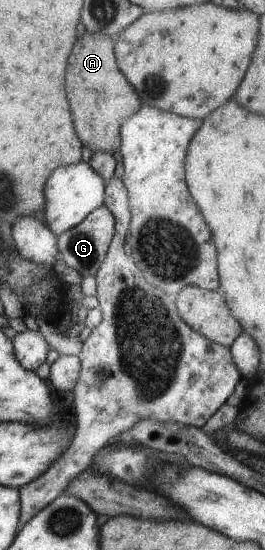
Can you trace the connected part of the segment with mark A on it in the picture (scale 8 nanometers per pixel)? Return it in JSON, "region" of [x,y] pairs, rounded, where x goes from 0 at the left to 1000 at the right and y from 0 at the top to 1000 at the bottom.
{"region":[[[313,62],[268,87],[245,127],[245,167],[275,211],[275,233],[298,255],[343,275],[419,278],[453,264],[453,229],[525,200],[509,164],[442,124],[426,102],[426,73],[351,62]]]}

